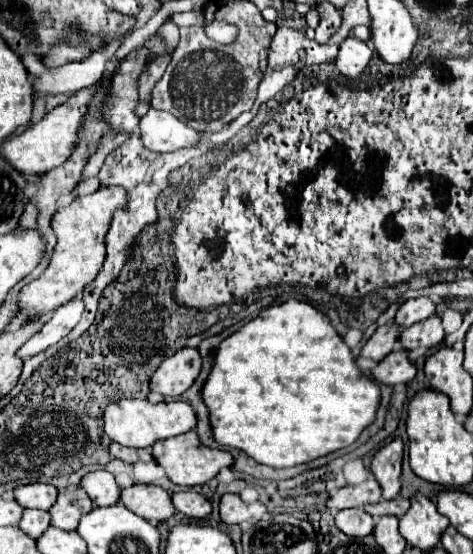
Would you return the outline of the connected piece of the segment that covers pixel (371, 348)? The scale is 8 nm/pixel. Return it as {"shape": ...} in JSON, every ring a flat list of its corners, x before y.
{"shape":[[394,322,378,326,374,336,362,346,360,356,366,356,366,358,372,358,372,360,380,362,386,354,390,354,396,348,398,336,400,336,400,330,398,330,398,326]]}

